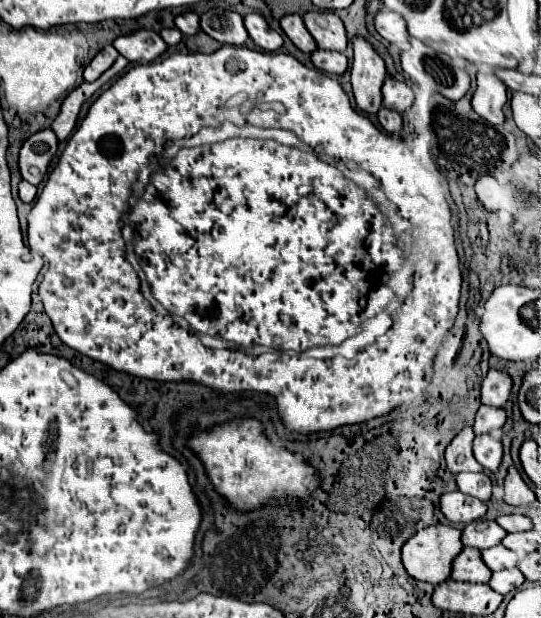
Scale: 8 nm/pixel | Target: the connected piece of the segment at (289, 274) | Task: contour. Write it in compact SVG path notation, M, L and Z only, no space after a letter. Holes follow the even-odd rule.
M223 45L223 47L219 47L219 49L217 49L217 51L215 51L215 53L211 53L211 55L205 55L205 53L175 53L175 55L171 55L171 57L167 57L167 59L161 59L161 61L153 61L153 63L143 63L143 65L135 65L135 67L131 67L131 69L129 69L129 71L127 71L127 73L125 73L125 75L121 75L121 77L119 77L119 79L117 79L117 81L115 81L115 83L113 83L113 85L111 85L111 87L109 87L109 89L107 89L107 91L103 91L103 93L101 93L101 95L99 95L99 97L97 97L97 99L95 99L95 101L93 101L93 105L91 105L91 107L89 107L89 113L87 113L87 117L85 117L85 119L83 119L83 121L81 121L81 125L79 125L79 129L77 129L77 131L75 131L75 133L73 133L73 135L71 135L71 139L69 139L69 143L67 143L67 147L65 147L65 151L63 151L63 155L61 155L61 159L59 159L59 163L57 163L57 167L55 167L55 169L53 169L53 171L51 171L51 175L49 175L49 179L47 179L47 183L45 183L45 189L43 189L43 193L41 193L41 195L39 195L39 199L37 199L37 203L35 203L35 205L33 205L33 209L31 209L31 213L29 213L29 229L27 229L27 233L29 233L29 247L31 247L31 249L33 249L33 251L37 251L37 253L39 253L39 255L41 255L41 257L43 257L43 259L45 259L45 261L47 261L47 263L49 263L49 269L47 269L47 273L45 273L45 277L43 277L43 281L41 281L41 285L39 285L39 297L41 297L41 301L43 301L43 307L45 307L45 313L47 313L47 315L49 315L49 319L51 319L51 321L53 321L53 327L55 327L55 333L57 333L57 335L59 335L59 339L61 339L61 341L63 341L63 343L67 343L67 345L69 345L69 347L73 347L73 349L75 349L75 351L79 351L79 353L83 353L83 355L87 355L87 357L91 357L91 359L95 359L95 361L101 361L101 363L105 363L105 365L109 365L109 367L113 367L113 369L117 369L117 371L125 371L125 373L129 373L129 375L137 375L137 377L147 377L147 379L149 379L149 377L151 377L151 379L157 379L157 381L181 381L181 379L193 379L193 381L197 381L197 383L203 383L203 385L207 385L207 387L213 387L213 389L219 389L219 391L221 391L221 393L229 393L229 391L231 391L231 393L233 393L233 391L247 391L247 389L251 389L251 391L265 391L265 393L271 393L271 395L275 395L275 399L277 399L277 407L279 407L279 413L281 413L281 417L283 417L283 421L285 421L285 425L287 425L287 429L289 429L289 431L297 431L297 433L313 433L313 431L331 431L331 429L335 429L335 427L339 427L339 425L353 425L353 423L361 423L361 421L367 421L367 419L373 419L373 417L377 417L377 415L385 415L385 413L389 413L389 411L391 411L391 409L393 409L393 407L397 407L397 405L401 405L401 403L407 403L407 401L413 401L413 399L415 399L415 397L419 397L419 395L423 395L423 391L425 391L425 387L427 387L427 385L429 385L429 379L431 379L431 363L433 363L433 357L435 357L435 353L437 353L437 349L439 349L439 345L441 345L441 341L443 341L443 339L445 339L445 335L447 335L447 331L449 331L449 327L451 327L451 325L453 325L453 321L455 321L455 313L457 313L457 305L459 305L459 291L461 291L461 269L459 269L459 257L457 257L457 251L455 251L455 241L453 241L453 225L451 225L451 211L449 211L449 205L451 205L451 203L447 203L447 197L448 197L448 196L449 196L449 193L452 193L452 192L453 192L453 191L454 191L454 189L455 189L455 194L459 194L459 193L460 193L460 194L461 194L461 189L459 189L459 185L457 185L457 181L455 181L455 179L447 179L447 177L445 177L445 175L443 175L443 173L439 173L439 171L437 171L437 163L435 163L435 158L433 158L433 155L431 155L431 151L432 151L432 149L433 149L433 145L435 145L435 137L433 137L433 129L431 129L431 118L403 118L403 114L402 114L402 120L403 120L403 126L402 126L402 129L401 129L401 131L400 131L400 135L399 135L399 137L400 137L400 139L399 139L399 137L393 137L393 135L387 135L387 133L385 133L385 135L383 135L383 133L381 133L381 131L379 131L379 129L377 129L377 127L375 127L375 125L373 125L373 123L371 123L371 121L369 121L369 117L365 117L365 115L363 115L363 113L357 113L357 111L355 111L355 109L353 109L353 107L351 107L351 105L349 105L349 97L347 97L347 93L345 93L345 91L343 91L343 89L341 89L341 85L339 85L339 83L337 83L337 81L335 81L335 79L331 79L331 77L329 77L329 75L325 75L325 73L323 73L323 71L317 71L317 69L309 69L309 67L305 67L305 65L301 65L301 63L299 63L299 61L297 61L297 59L295 59L295 57L291 57L291 55L287 55L287 53L263 53L263 51L261 51L261 50L253 50L253 49L247 49L247 47L233 47L233 45ZM237 93L243 93L243 95L247 95L247 97L249 97L249 99L251 99L251 101L257 101L257 103L273 103L273 101L279 101L279 103L281 103L281 105L283 105L283 107L285 107L285 115L277 115L277 127L283 127L283 129L261 129L261 127L251 127L251 125L245 125L245 127L237 127L237 123L233 123L233 121L238 121L238 115L237 115L237 113L235 113L235 111L231 111L231 109L229 109L229 111L227 111L227 109L223 109L223 106L221 106L221 105L223 105L223 103L227 103L227 99L231 99L231 97L233 97L233 95L237 95ZM183 147L187 147L187 148L190 148L190 147L195 147L195 149L181 149L181 151L179 151L179 153L177 153L177 157L175 157L175 159L172 159L172 158L174 158L174 157L173 157L173 152L168 152L168 148L183 148ZM312 149L313 149L313 151L317 151L317 153L321 153L321 155L329 155L329 157L333 157L333 159L339 159L339 161L338 161L338 169L335 169L335 167L331 167L331 165L327 165L327 163L323 163L323 161L321 161L321 159L317 159L317 157L315 157L315 155L311 155L311 153L305 153L305 151L306 151L306 152L312 152ZM157 153L161 153L161 154L160 154L160 155L159 155L159 157L160 157L160 158L162 158L162 159L165 159L165 160L166 160L166 159L169 159L169 160L170 160L170 159L171 159L171 161L165 161L165 163L163 163L163 167L159 167L159 169L157 169L157 173L155 173L155 175L153 175L153 174L154 174L154 171L153 171L153 169L150 169L150 168L143 168L143 167L149 167L149 163L151 163L151 161L157 161ZM341 172L342 172L342 174L343 174L343 175L344 175L344 176L345 176L345 177L346 177L346 178L347 178L347 179L349 179L349 180L351 180L351 181L353 181L353 182L354 182L354 183L356 183L356 184L357 184L357 185L358 185L358 186L359 186L359 187L361 187L361 188L362 188L362 189L363 189L363 190L364 190L364 191L365 191L365 193L366 193L366 194L376 194L376 193L377 193L377 192L379 192L379 191L381 191L381 192L382 192L382 193L384 193L384 194L385 194L385 195L386 195L386 197L387 197L387 200L388 200L388 201L389 201L389 203L393 203L393 205L395 205L395 207L396 207L396 208L397 208L397 212L398 212L398 213L399 213L399 215L400 215L400 218L401 218L401 224L392 224L392 227L393 227L393 229L391 229L391 227L389 227L389 223L387 223L387 221L385 221L385 219L383 219L383 215L381 215L381 213L379 213L379 211L377 211L377 209L375 209L375 205L373 205L373 203L371 203L371 201L369 201L369 199L367 199L367 197L363 197L363 191L361 191L361 189L359 189L359 187L357 187L357 185L353 185L353 183L351 183L351 181L347 181L347 179L345 179L345 177L343 177L343 175L341 175ZM129 205L130 205L130 207L131 207L131 208L133 208L133 207L134 207L134 206L135 206L135 209L133 209L133 211L131 211L131 221L133 221L133 226L132 226L132 225L131 225L131 224L129 224L129 223L128 223L128 222L124 222L124 225L123 225L123 215L125 215L125 213L127 213L127 211L129 211ZM138 255L141 255L141 257L143 257L143 259L145 259L145 261L147 261L147 263L149 263L149 265L147 265L147 267L143 267L143 271L145 271L145 274L144 274L144 272L143 272L143 271L142 271L142 260L143 260L143 259L142 259L142 258L141 258L141 257L139 257L139 256L138 256ZM159 303L161 303L161 305L163 305L163 307L167 307L167 309L169 309L169 311L171 311L171 313L175 313L175 315L173 315L173 317L171 317L171 315L161 315L161 313L160 313L160 312L161 312L161 311L162 311L162 308L163 308L163 307L162 307L162 306L161 306L161 305L160 305L160 304L159 304ZM383 307L385 307L385 309L384 309L384 311L383 311L383 312L382 312L382 314L381 314L381 315L379 315L379 316L376 316L376 317L374 317L374 318L371 318L371 319L369 319L369 320L367 320L367 321L365 321L365 322L364 322L364 323L363 323L363 324L362 324L362 331L361 331L361 332L360 332L360 333L359 333L359 334L357 334L357 335L356 335L356 336L353 336L353 337L351 337L351 335L355 335L355 333L357 333L357 331L359 331L359 325L361 325L361 321L363 321L363 319L367 319L367 317L369 317L369 315L375 315L375 313L379 313L379 311L381 311L381 309L383 309ZM176 315L181 315L181 317L185 317L185 319L187 319L187 321L189 321L189 325L191 325L191 327L193 327L193 329L195 329L195 331L197 331L197 333L207 333L207 331L217 331L217 333L219 333L219 335L221 335L221 337L225 337L225 339L229 339L229 341L235 341L235 343L237 343L237 345L239 345L239 347L249 347L249 345L253 345L253 347L256 347L256 350L257 350L257 349L258 349L258 352L256 352L256 355L257 355L257 357L253 357L253 355L245 355L245 353L243 353L243 351L233 351L233 349L228 349L228 348L231 348L231 347L232 347L232 344L231 344L231 343L230 343L230 342L228 342L228 341L227 341L227 340L225 340L225 339L223 339L223 338L221 338L221 337L220 337L220 336L212 336L212 335L209 335L209 334L205 334L205 335L203 335L203 336L201 336L201 339L199 339L199 335L197 335L197 333L195 333L195 331L193 331L193 329L189 329L189 327L188 327L188 323L187 323L187 322L186 322L186 320L185 320L185 319L183 319L183 318L181 318L181 317L178 317L178 316L176 316Z

